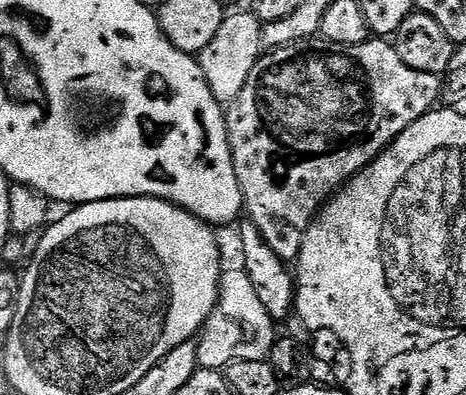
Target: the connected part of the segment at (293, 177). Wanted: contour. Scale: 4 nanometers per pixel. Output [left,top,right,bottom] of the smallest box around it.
[225,38,443,261]

